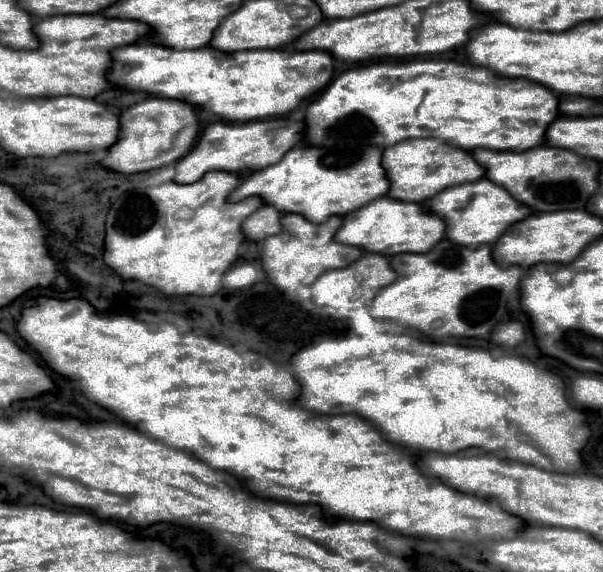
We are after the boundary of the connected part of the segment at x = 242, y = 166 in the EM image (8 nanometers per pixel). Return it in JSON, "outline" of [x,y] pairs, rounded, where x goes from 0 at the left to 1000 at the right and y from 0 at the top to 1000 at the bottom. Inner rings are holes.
{"outline":[[[448,208],[448,212],[411,212],[398,219],[375,219],[368,212],[348,215],[338,229],[325,257],[292,285],[289,316],[299,323],[325,320],[345,299],[385,299],[391,306],[418,302],[448,285],[461,285],[481,257],[501,247],[501,212],[481,208]]]}

